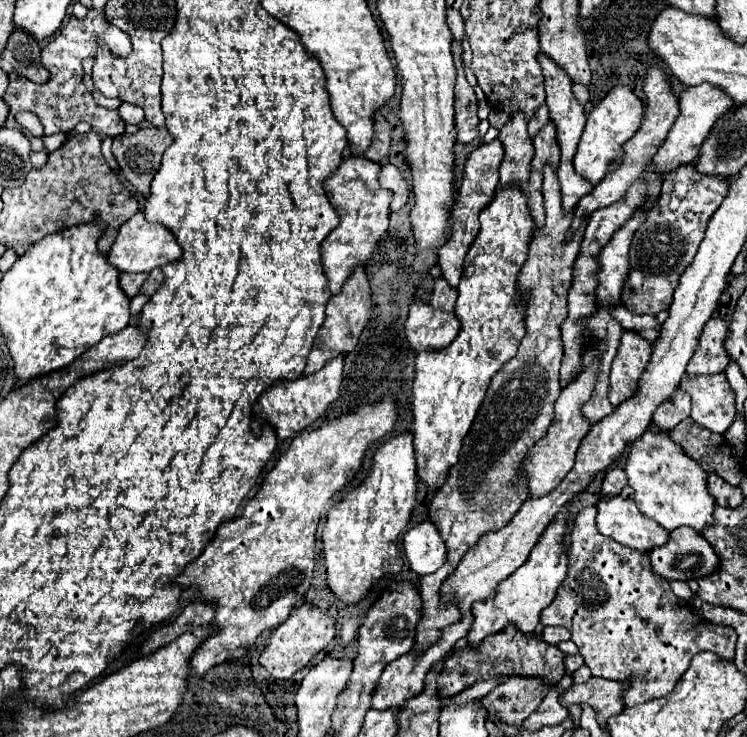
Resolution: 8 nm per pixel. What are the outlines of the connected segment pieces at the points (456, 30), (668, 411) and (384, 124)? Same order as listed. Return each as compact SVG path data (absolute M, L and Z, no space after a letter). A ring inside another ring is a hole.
M447 8L447 24L449 24L449 30L453 34L453 40L463 40L463 18L461 18L461 12L459 10L453 10L453 8Z
M677 388L669 400L665 400L653 414L651 424L659 432L671 432L679 422L689 418L691 412L691 398L687 392Z
M375 114L375 138L365 158L373 162L381 162L383 158L387 158L389 148L391 148L391 124L381 114Z

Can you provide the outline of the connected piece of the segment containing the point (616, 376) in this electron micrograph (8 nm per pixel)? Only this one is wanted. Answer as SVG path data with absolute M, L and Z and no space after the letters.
M623 332L617 356L611 364L609 374L609 402L619 406L631 394L635 394L641 374L651 360L651 344L643 340L639 334Z

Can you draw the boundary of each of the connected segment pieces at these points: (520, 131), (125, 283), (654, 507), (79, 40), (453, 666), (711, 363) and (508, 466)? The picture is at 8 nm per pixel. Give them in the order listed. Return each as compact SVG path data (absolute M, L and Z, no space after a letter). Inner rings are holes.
M523 112L511 114L509 122L499 130L499 140L505 148L505 158L501 162L501 186L521 184L529 178L533 160L533 142L527 134L527 120Z
M121 274L121 288L123 288L123 292L129 298L137 296L139 290L141 290L141 284L147 280L147 276L149 274Z
M647 428L645 436L635 440L627 456L625 474L629 486L635 490L635 504L647 518L655 520L667 532L673 532L679 526L689 526L697 532L703 532L707 526L715 526L713 510L715 498L707 492L707 474L689 458L679 452L679 446L671 442L669 434L659 436Z
M91 8L85 18L71 16L69 22L61 28L61 32L43 48L41 60L43 60L43 66L49 68L49 72L51 72L51 80L47 84L35 84L31 80L27 80L25 76L9 74L11 82L3 96L3 100L9 106L9 116L5 120L5 128L21 128L15 122L15 114L19 110L29 110L39 116L39 120L45 128L45 136L51 136L55 132L69 134L79 122L89 122L93 126L93 130L103 136L111 136L111 138L121 136L125 132L125 122L121 120L119 112L99 106L83 84L81 62L83 62L83 58L95 56L99 40L105 42L109 46L109 50L117 52L119 56L125 56L127 52L131 52L131 42L127 42L127 36L123 36L119 32L119 28L111 28L111 24L107 24L107 18L103 12Z
M507 626L507 630L503 630L501 634L493 634L485 638L477 650L471 650L467 646L465 650L453 650L447 656L447 664L443 666L443 672L439 672L439 698L445 700L473 686L477 680L487 680L487 674L489 676L533 676L533 678L541 678L547 686L551 686L557 684L565 674L563 652L557 650L557 646L545 644L539 636L527 638L517 628Z
M711 318L703 328L703 336L699 338L699 346L693 358L689 360L687 374L711 376L725 372L729 364L729 356L723 348L725 336L727 336L727 324L721 318Z
M551 164L545 166L543 198L545 198L545 226L535 230L529 244L529 256L519 274L519 288L527 290L527 334L519 344L517 354L503 364L499 374L491 378L479 414L473 420L469 434L463 438L459 462L449 468L445 484L433 494L429 504L429 520L437 526L447 546L447 562L433 574L421 578L421 618L417 622L415 652L425 652L441 636L441 630L461 620L459 606L453 602L441 604L441 586L455 572L463 554L487 534L503 528L527 500L527 480L521 472L521 462L527 452L547 434L555 412L553 404L561 394L559 366L563 358L563 342L559 324L567 318L567 290L571 286L571 264L579 254L583 230L575 230L571 238L567 232L573 222L573 210L563 212L561 188Z

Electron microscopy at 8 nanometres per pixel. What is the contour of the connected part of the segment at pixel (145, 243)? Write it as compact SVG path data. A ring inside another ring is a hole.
M137 212L119 228L117 240L109 252L109 262L121 272L151 272L153 268L161 268L179 258L181 246L177 244L173 232L159 222L149 222L143 212Z

